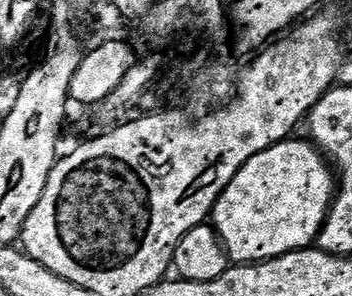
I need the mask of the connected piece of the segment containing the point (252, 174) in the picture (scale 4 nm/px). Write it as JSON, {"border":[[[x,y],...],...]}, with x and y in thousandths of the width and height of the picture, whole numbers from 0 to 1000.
{"border":[[[844,459],[781,486],[702,541],[690,568],[645,622],[645,635],[605,693],[599,760],[639,828],[665,889],[756,885],[815,851],[886,834],[912,784],[912,764],[935,726],[935,699],[952,666],[952,588],[920,520],[886,476],[852,480]]]}

